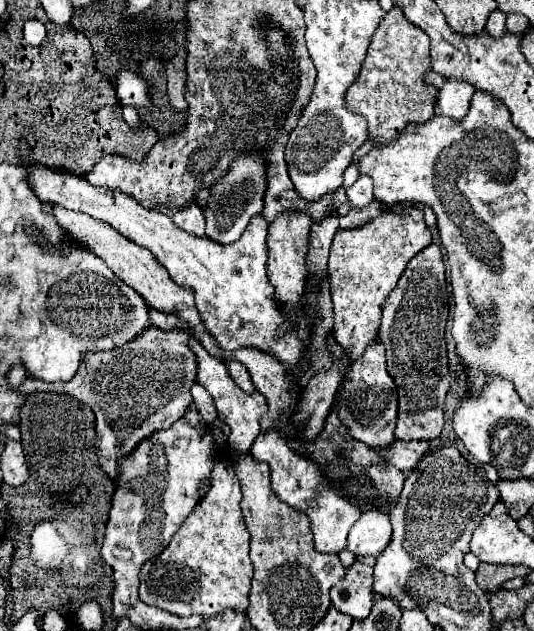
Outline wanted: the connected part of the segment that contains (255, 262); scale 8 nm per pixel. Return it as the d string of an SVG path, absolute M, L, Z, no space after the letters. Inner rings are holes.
M26 141L18 143L18 159L26 169L26 181L32 193L42 203L58 203L66 209L86 213L112 225L126 239L146 247L160 265L166 267L170 277L178 285L186 285L196 295L196 307L204 319L204 325L216 337L220 347L234 351L238 347L258 347L274 355L282 363L308 361L308 315L298 315L296 329L290 335L276 337L274 333L282 323L278 301L274 299L274 287L266 275L266 233L268 223L256 217L248 223L242 237L230 245L214 243L206 237L194 237L174 225L170 217L158 211L148 211L140 203L134 203L122 191L108 187L94 187L84 177L50 169L38 161L32 161L32 151Z

